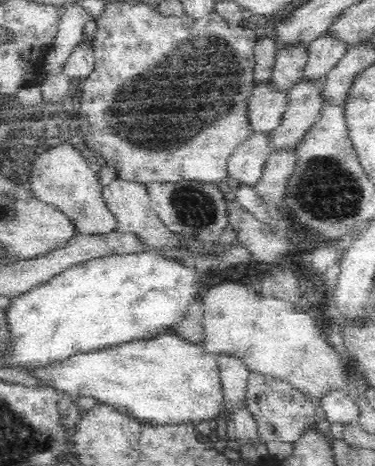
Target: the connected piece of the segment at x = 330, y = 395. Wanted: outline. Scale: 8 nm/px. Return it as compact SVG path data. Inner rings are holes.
M343 389L326 391L317 404L324 410L325 420L329 423L358 423L358 406Z

